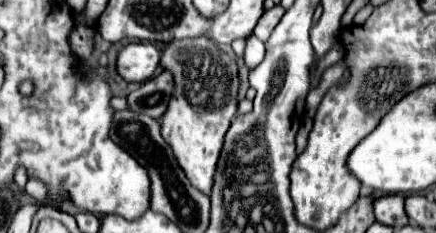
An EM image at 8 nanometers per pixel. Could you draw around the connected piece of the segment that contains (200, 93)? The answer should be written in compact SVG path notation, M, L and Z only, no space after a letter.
M208 35L196 39L174 39L162 49L162 69L174 77L174 91L170 105L160 117L160 131L164 141L172 147L178 165L184 169L190 183L202 193L210 195L214 167L222 149L222 139L238 111L238 63L234 53L222 51Z

